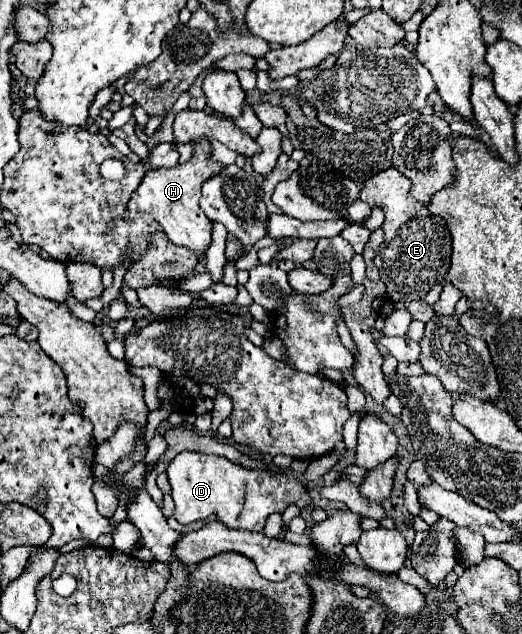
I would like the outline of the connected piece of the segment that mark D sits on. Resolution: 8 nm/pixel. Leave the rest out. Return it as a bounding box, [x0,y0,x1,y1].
[166,451,310,531]

